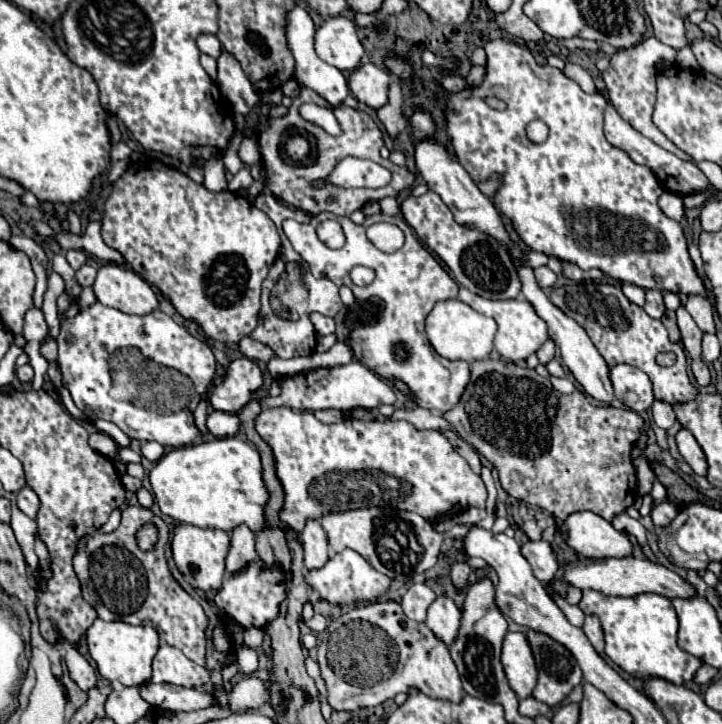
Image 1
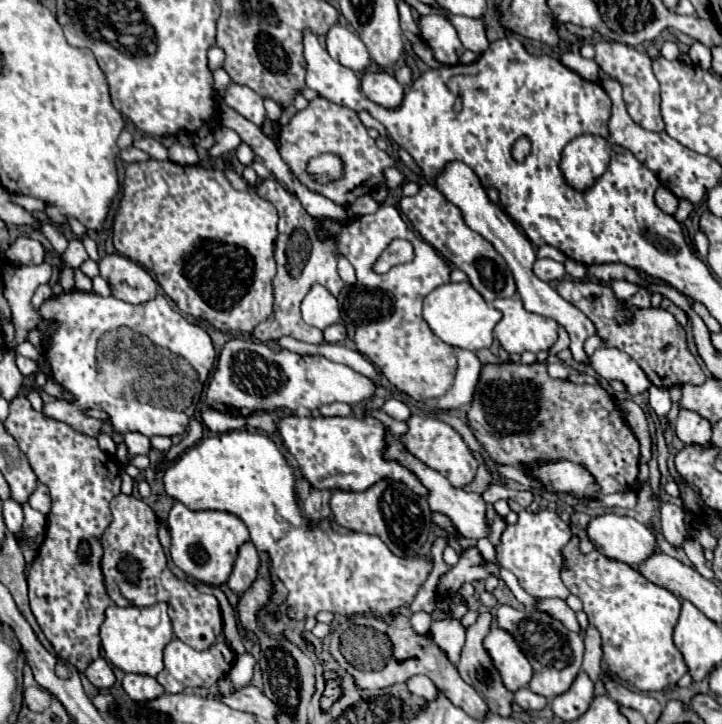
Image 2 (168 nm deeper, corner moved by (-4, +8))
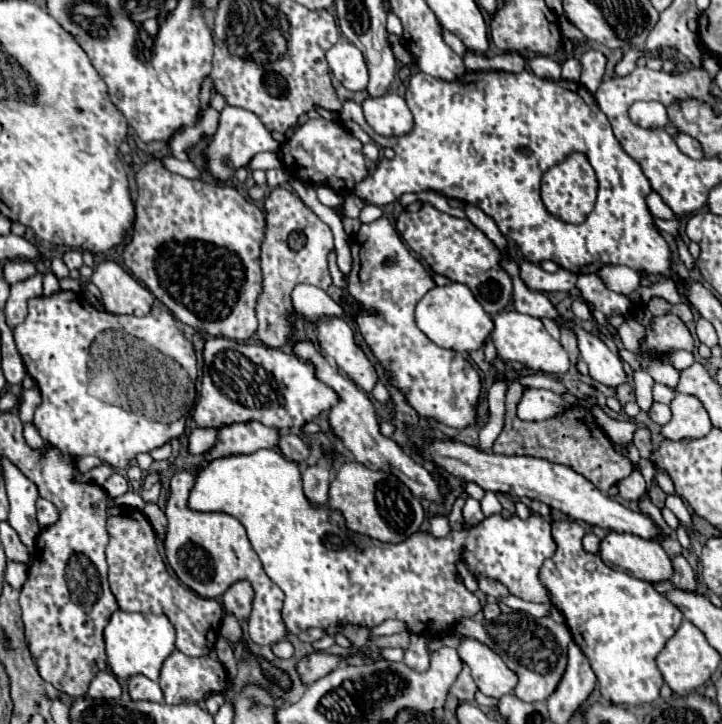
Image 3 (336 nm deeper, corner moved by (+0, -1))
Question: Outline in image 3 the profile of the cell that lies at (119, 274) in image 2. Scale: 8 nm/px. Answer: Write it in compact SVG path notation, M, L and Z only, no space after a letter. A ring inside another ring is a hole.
M102 261L90 277L90 283L102 291L108 313L144 317L152 309L154 295L114 261Z

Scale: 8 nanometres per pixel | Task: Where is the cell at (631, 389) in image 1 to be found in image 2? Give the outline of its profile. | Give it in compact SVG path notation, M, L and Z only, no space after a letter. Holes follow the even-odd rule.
M598 348L590 356L590 362L592 368L604 380L620 380L630 396L644 394L652 386L652 382L648 380L644 370L636 364L636 360L632 360L632 356L616 348Z

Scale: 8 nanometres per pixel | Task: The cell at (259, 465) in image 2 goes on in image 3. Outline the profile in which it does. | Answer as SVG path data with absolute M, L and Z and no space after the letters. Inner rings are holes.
M260 449L256 453L250 453L250 455L230 455L230 457L222 457L222 459L216 459L212 461L206 469L202 469L198 473L198 479L196 479L196 485L190 493L190 507L194 511L222 511L222 513L228 513L232 517L236 517L248 531L248 539L254 547L254 551L258 553L260 561L262 561L262 567L266 571L266 575L270 577L272 583L276 583L286 599L284 599L284 609L282 609L282 619L288 627L290 633L302 633L306 629L312 629L312 627L322 627L326 629L328 625L346 625L346 623L352 623L352 625L362 625L362 627L376 627L380 625L382 621L386 619L398 619L398 621L404 621L406 623L406 629L410 633L416 633L416 635L428 635L428 637L434 637L434 635L440 635L440 633L448 633L462 617L474 617L478 613L478 597L474 593L470 593L460 575L458 575L458 569L456 569L456 563L464 563L466 569L472 573L472 575L478 575L478 577L488 577L488 579L494 579L494 581L500 581L502 585L508 587L508 591L524 601L534 601L534 603L550 603L550 597L548 597L548 591L544 589L544 585L540 585L540 579L538 579L538 571L540 571L540 565L544 563L544 559L552 557L552 553L556 551L556 543L552 539L552 533L550 533L550 523L544 521L540 515L530 515L528 519L520 519L518 515L512 515L510 519L504 519L502 515L492 515L492 517L484 517L478 525L466 529L462 527L460 531L450 531L446 537L442 539L436 539L432 533L428 531L416 531L412 533L410 537L406 537L404 541L400 543L382 543L378 539L372 539L368 535L358 535L346 527L344 523L344 517L340 511L334 511L330 509L328 505L322 507L322 521L320 521L320 507L312 505L306 497L304 497L304 491L302 491L302 477L300 477L300 467L298 463L286 459L280 451L274 451L274 449Z

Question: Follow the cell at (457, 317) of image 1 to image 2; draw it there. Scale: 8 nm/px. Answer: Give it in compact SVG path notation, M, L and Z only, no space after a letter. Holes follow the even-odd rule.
M470 282L460 284L444 284L432 290L424 300L424 320L432 328L432 332L450 346L480 350L490 348L494 342L494 326L500 320L500 312L494 306L488 306L486 300L472 288Z

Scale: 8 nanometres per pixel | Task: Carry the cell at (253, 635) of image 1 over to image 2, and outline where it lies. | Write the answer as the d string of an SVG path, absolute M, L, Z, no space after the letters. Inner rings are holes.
M172 638L172 642L164 648L164 670L156 676L156 680L164 686L166 692L184 692L194 688L210 688L214 686L232 666L236 654L226 642L216 642L208 650L198 652L184 644L178 638Z

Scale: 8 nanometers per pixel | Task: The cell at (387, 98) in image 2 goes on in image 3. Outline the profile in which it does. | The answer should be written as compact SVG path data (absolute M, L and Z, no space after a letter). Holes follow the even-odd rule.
M396 93L384 97L368 97L364 103L364 115L368 125L384 137L400 137L412 131L414 119L406 101Z

